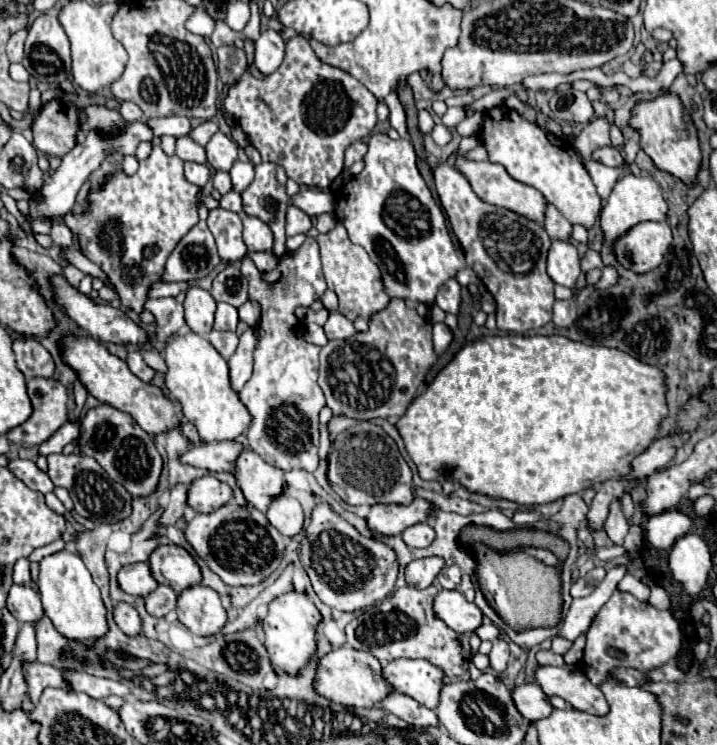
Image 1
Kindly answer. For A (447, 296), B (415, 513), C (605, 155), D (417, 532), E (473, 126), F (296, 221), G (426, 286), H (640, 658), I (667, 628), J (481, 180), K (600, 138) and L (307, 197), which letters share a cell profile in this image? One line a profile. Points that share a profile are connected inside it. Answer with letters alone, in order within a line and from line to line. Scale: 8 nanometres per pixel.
A
B
C
D
E
F
G
H I
J
K
L

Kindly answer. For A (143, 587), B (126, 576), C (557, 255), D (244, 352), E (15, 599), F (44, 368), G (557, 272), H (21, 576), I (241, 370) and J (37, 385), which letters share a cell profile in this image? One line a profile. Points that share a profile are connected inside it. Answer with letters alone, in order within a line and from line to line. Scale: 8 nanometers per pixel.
A B
C G
D I
E
F
H
J

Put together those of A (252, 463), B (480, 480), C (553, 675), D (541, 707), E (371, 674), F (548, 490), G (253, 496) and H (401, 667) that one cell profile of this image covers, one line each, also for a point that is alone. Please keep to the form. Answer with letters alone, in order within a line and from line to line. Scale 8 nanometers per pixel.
A G
B F
C
D
E
H

